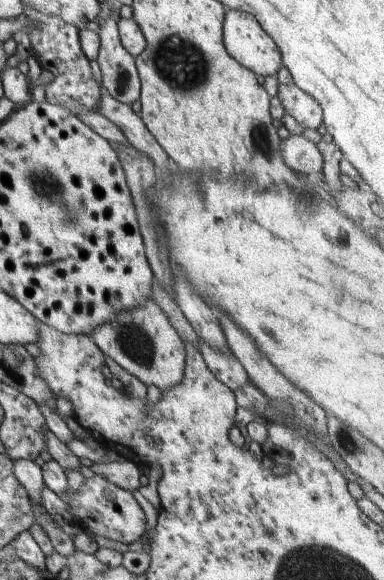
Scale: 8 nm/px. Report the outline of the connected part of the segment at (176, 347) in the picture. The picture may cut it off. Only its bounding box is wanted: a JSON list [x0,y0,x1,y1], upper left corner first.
[89,301,187,392]

